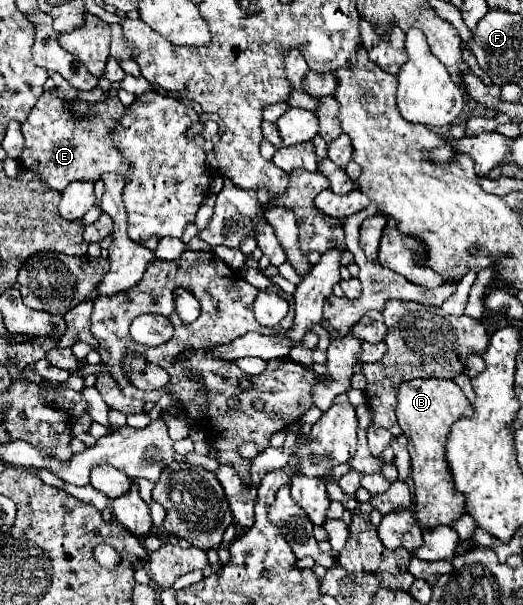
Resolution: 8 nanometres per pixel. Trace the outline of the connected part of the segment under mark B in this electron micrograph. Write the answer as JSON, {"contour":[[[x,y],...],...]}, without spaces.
{"contour":[[[413,379],[399,387],[397,419],[409,439],[411,455],[411,477],[415,483],[415,517],[427,527],[435,529],[439,525],[451,525],[465,513],[465,497],[455,489],[451,469],[445,457],[445,445],[451,425],[461,417],[471,417],[473,407],[463,395],[463,391],[447,379]]]}

